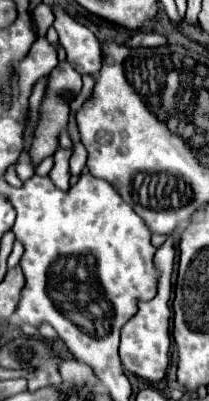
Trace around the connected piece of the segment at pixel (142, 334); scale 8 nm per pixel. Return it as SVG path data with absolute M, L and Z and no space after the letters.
M167 238L161 248L155 252L155 268L157 268L157 294L147 300L137 304L137 314L123 326L121 330L121 360L123 366L147 380L161 380L165 376L167 364L169 364L169 320L171 320L171 310L169 310L169 296L171 296L171 270L173 270L173 258L175 258L175 248L173 248L173 238Z

